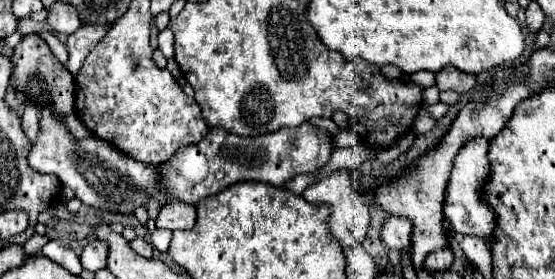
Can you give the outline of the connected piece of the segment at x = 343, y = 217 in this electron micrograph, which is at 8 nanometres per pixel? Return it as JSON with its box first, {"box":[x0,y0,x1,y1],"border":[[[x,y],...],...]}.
{"box":[303,170,369,250],"border":[[[337,170],[333,172],[331,176],[311,184],[305,192],[303,192],[303,198],[311,204],[325,204],[331,208],[331,214],[329,214],[329,232],[331,236],[337,240],[337,244],[347,250],[351,246],[359,246],[363,244],[365,236],[367,236],[367,230],[369,230],[369,208],[363,204],[363,198],[361,198],[361,188],[359,184],[351,178],[349,174],[351,170]]]}

